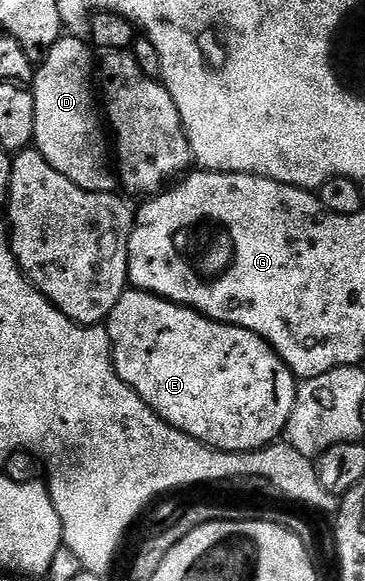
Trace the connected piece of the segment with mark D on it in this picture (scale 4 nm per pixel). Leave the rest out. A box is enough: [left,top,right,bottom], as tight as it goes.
[31,34,119,193]

